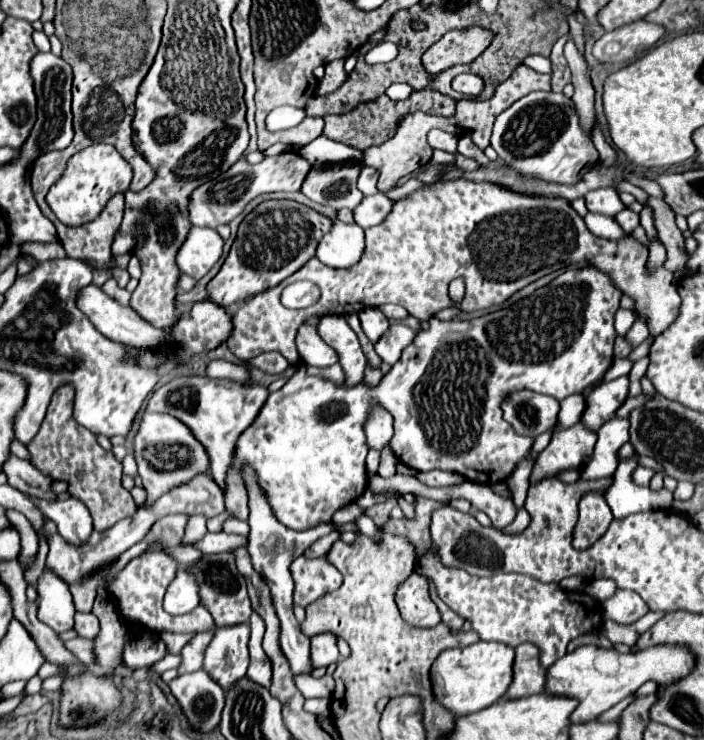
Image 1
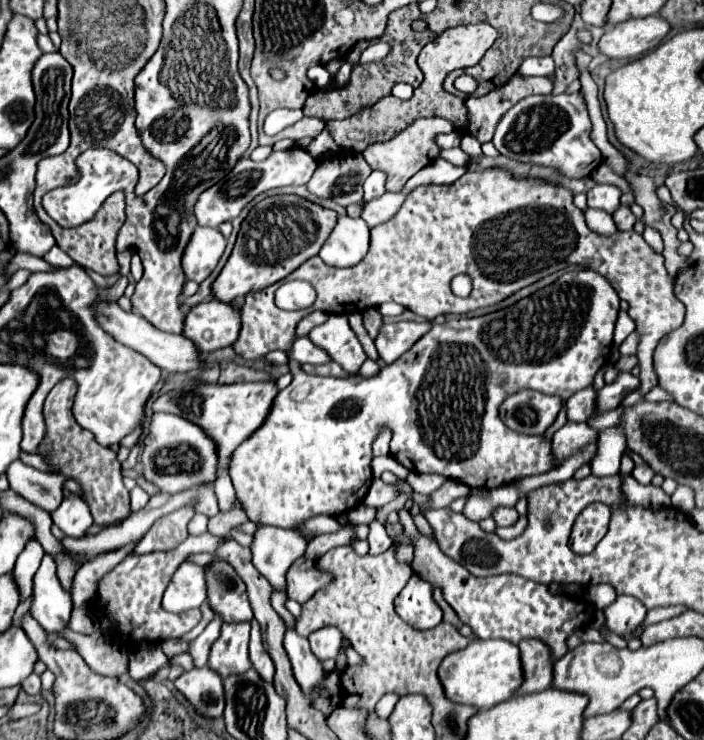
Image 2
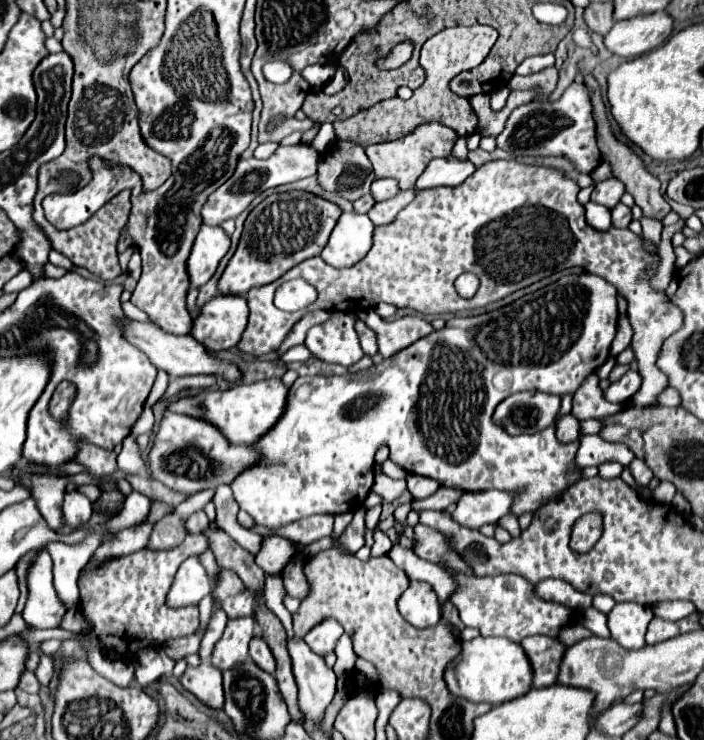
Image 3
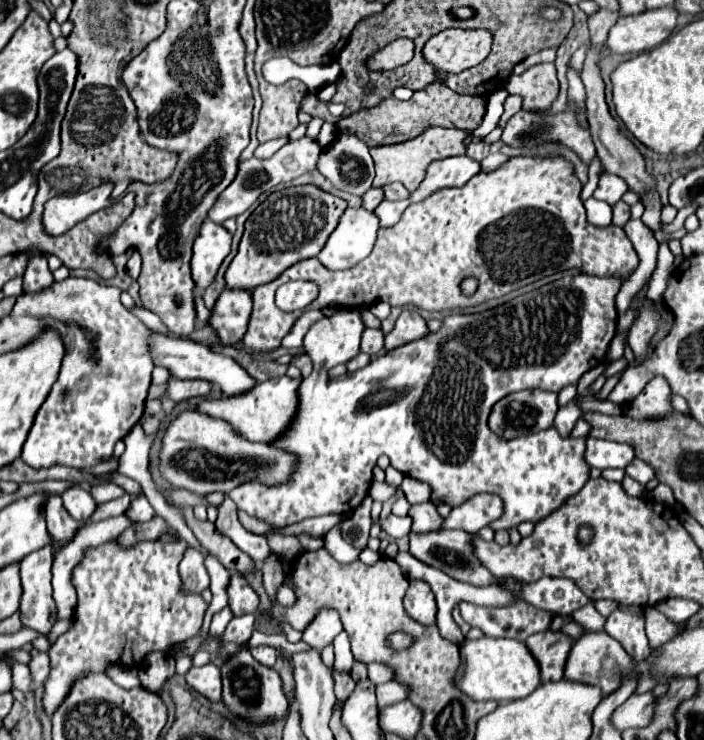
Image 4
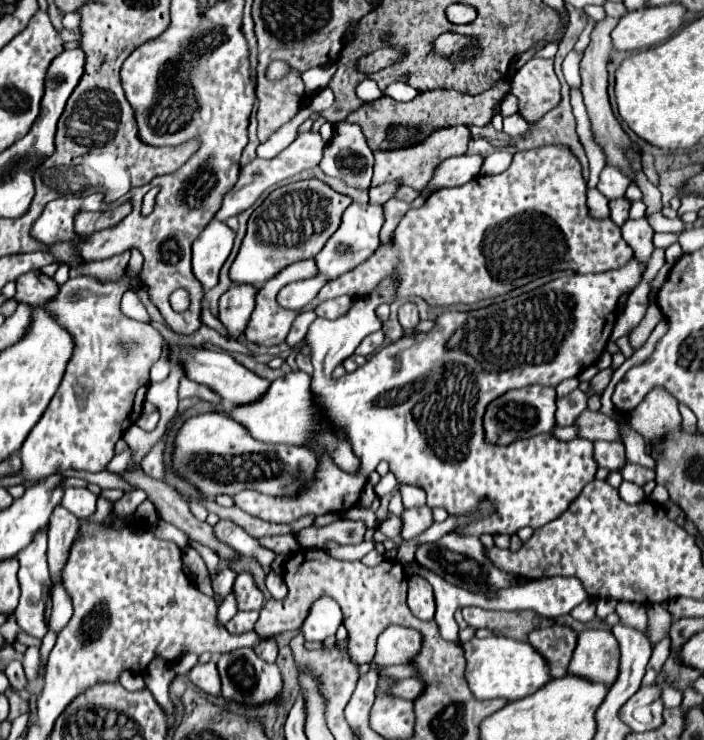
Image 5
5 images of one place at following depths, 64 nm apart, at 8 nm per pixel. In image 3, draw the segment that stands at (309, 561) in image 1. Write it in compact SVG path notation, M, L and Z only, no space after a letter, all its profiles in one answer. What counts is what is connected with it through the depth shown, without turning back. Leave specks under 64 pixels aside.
M294 560L292 564L288 564L288 568L282 572L282 578L284 578L284 588L288 596L304 600L310 594L310 584L306 580L302 560Z

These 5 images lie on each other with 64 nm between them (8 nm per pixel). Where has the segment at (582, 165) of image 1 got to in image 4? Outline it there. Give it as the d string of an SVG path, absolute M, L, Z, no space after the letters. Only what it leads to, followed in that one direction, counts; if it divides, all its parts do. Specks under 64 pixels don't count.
M572 70L572 84L568 88L568 106L570 106L570 110L558 112L558 114L552 114L550 110L546 110L546 112L538 112L538 110L516 112L508 120L508 124L502 132L502 142L508 146L516 146L516 148L538 148L540 144L552 144L554 142L554 144L570 148L572 152L576 152L580 156L580 160L584 164L590 164L596 158L596 148L594 148L594 142L590 136L590 126L588 124L582 126L578 120L578 114L586 112L586 90L584 90L580 76L574 70Z

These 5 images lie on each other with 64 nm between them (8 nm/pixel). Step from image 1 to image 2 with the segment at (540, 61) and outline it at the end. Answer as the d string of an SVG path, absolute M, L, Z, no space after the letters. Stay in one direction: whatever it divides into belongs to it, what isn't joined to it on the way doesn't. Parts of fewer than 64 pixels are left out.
M526 58L522 62L522 66L518 68L520 74L528 74L528 76L550 76L554 72L554 62L552 58Z

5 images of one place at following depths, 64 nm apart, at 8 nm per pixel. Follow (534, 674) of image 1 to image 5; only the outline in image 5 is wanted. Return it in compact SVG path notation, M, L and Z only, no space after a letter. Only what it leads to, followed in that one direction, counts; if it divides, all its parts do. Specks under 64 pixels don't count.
M552 626L536 630L528 636L528 642L542 654L550 668L550 678L566 676L568 662L576 646L576 632L568 626Z

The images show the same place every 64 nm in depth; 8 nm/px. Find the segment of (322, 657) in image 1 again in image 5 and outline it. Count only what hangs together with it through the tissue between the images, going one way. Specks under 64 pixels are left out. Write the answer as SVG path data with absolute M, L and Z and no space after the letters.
M320 598L312 604L310 614L302 626L302 634L308 642L324 642L334 636L342 624L340 606L332 598Z

